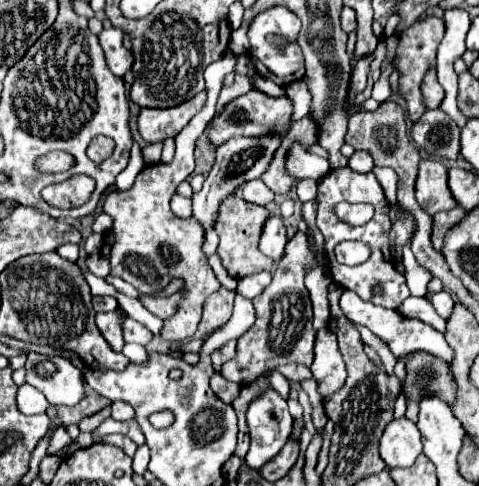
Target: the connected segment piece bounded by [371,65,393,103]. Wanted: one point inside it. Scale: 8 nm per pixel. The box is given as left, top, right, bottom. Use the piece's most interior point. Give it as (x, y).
(381, 90)

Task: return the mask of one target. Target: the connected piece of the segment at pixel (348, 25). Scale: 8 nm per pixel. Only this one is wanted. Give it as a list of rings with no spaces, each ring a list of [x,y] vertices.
[[[343,7],[341,11],[341,29],[345,33],[353,33],[357,27],[357,21],[355,21],[355,11],[351,7]]]

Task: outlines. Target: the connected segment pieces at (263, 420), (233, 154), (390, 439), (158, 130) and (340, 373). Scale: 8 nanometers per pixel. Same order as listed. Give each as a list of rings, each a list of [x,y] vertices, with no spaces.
[[[265,389],[249,403],[247,425],[249,425],[249,435],[251,435],[251,447],[245,455],[245,463],[251,469],[259,469],[271,457],[275,457],[279,453],[279,449],[285,445],[285,441],[291,433],[291,427],[293,427],[293,417],[287,409],[287,401],[275,389]]]
[[[267,135],[267,137],[233,137],[231,141],[223,143],[217,149],[215,163],[201,187],[201,191],[193,193],[193,219],[197,219],[205,231],[215,227],[215,221],[219,217],[219,205],[229,197],[235,195],[235,191],[247,183],[249,179],[257,179],[263,175],[263,171],[269,167],[275,149],[279,147],[281,137]]]
[[[407,417],[393,419],[387,425],[387,429],[381,437],[381,445],[379,445],[381,459],[385,461],[385,465],[389,469],[411,467],[415,463],[415,459],[419,457],[421,449],[423,449],[423,445],[421,445],[419,429]]]
[[[197,93],[191,101],[171,107],[171,109],[141,109],[139,113],[139,133],[147,143],[159,143],[169,137],[175,137],[193,115],[197,115],[207,99],[203,93]]]
[[[325,327],[317,331],[314,345],[314,360],[310,367],[313,379],[319,385],[319,395],[327,397],[339,391],[345,383],[347,371],[339,353],[335,335]]]

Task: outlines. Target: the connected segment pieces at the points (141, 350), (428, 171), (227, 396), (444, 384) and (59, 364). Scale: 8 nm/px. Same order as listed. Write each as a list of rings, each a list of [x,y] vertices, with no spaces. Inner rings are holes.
[[[125,343],[123,353],[125,353],[133,363],[143,363],[145,357],[147,357],[145,347],[141,347],[141,345],[131,345],[131,343]]]
[[[423,159],[419,165],[419,175],[415,183],[417,201],[429,215],[457,207],[447,185],[447,167],[433,159]]]
[[[214,371],[210,379],[210,387],[223,403],[233,403],[233,399],[239,395],[239,389],[241,389],[237,383],[225,381],[221,377],[220,371]]]
[[[409,353],[405,357],[405,363],[407,379],[403,385],[407,399],[421,401],[421,397],[427,393],[435,393],[447,405],[453,401],[453,379],[447,363],[429,353]]]
[[[27,353],[27,383],[39,389],[51,405],[77,405],[83,399],[83,373],[63,357]]]

